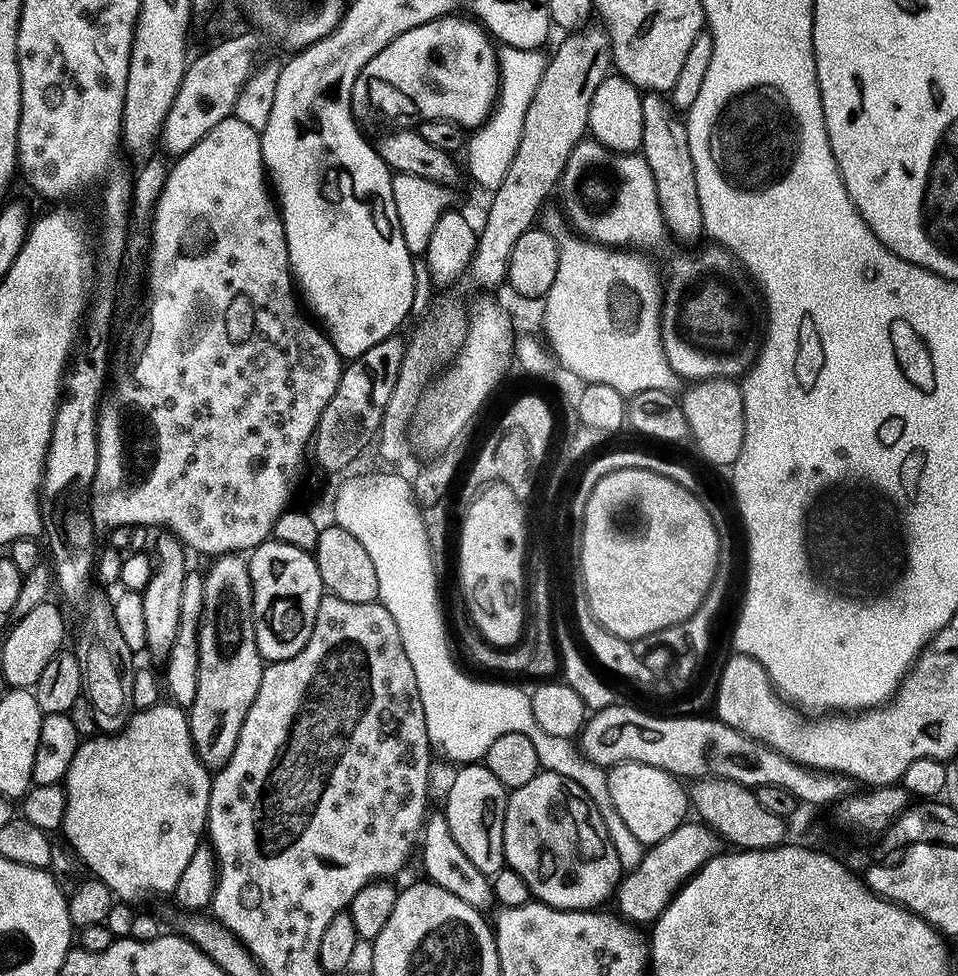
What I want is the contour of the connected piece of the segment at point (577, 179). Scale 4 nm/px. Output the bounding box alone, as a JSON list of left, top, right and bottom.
[559,138,666,250]

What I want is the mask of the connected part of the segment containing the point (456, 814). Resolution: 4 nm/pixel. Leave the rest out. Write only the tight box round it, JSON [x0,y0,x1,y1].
[442,763,509,878]

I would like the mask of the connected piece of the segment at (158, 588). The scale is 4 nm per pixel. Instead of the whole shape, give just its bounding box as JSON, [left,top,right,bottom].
[142,534,186,661]

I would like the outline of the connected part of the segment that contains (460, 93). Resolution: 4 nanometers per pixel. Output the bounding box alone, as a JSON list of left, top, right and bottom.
[360,14,500,130]

